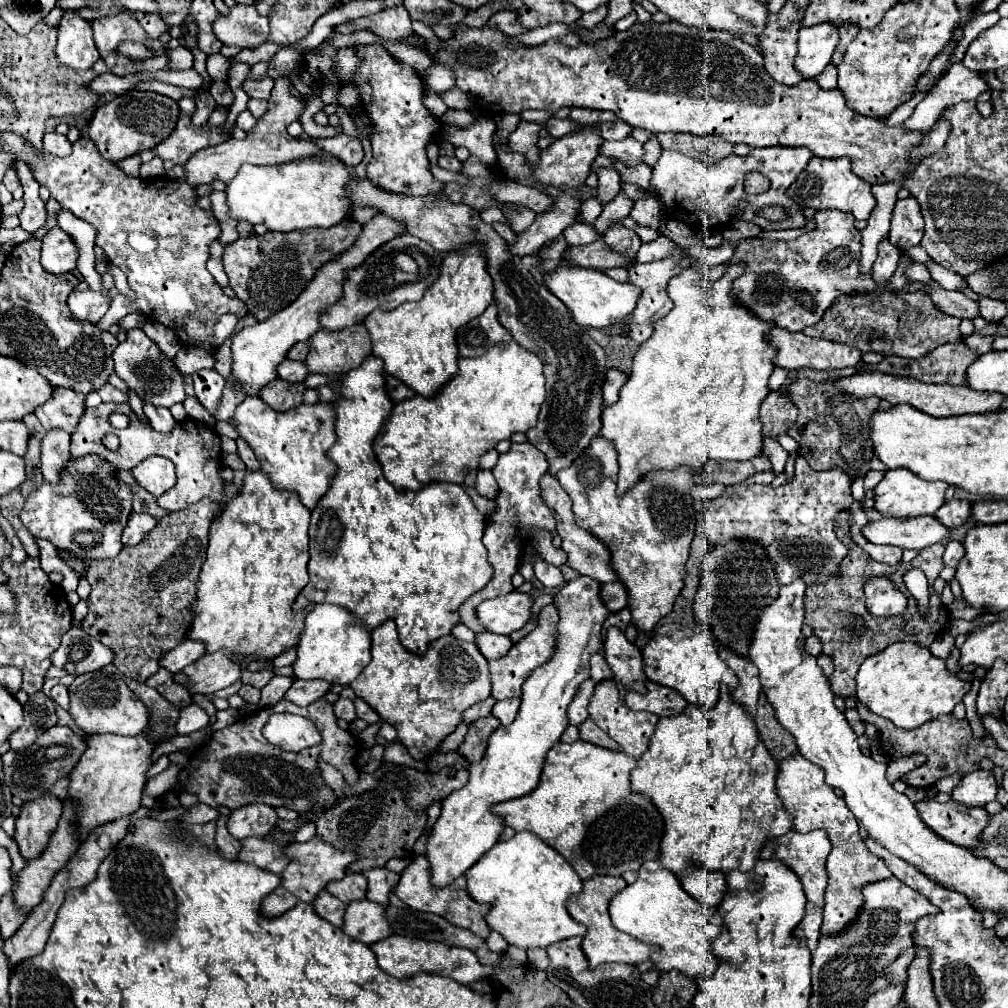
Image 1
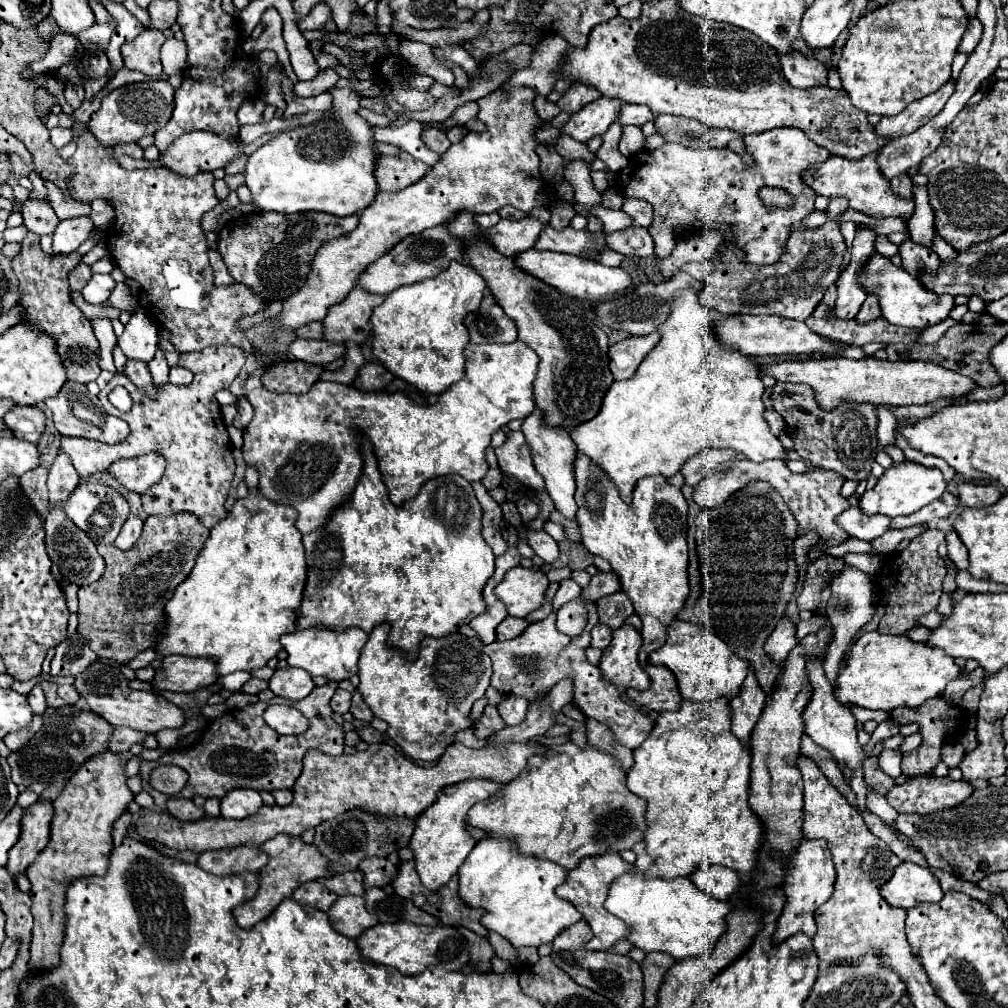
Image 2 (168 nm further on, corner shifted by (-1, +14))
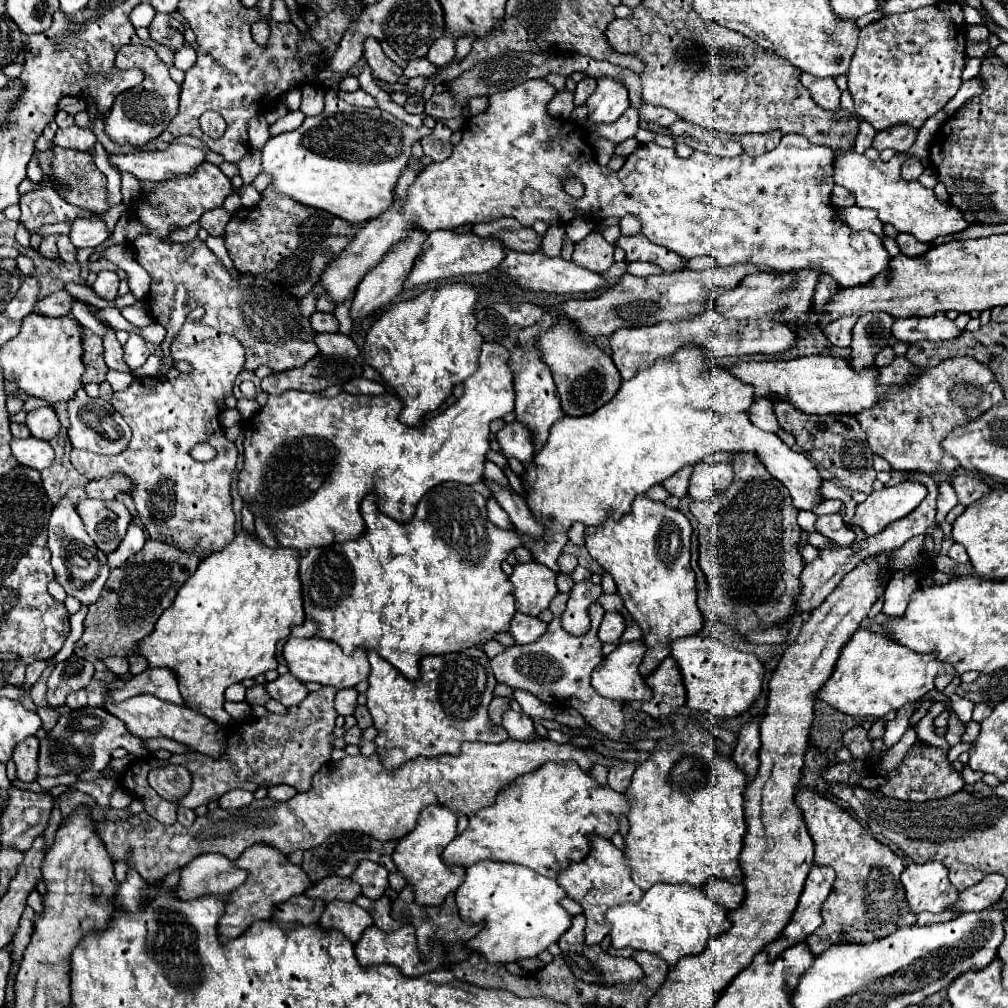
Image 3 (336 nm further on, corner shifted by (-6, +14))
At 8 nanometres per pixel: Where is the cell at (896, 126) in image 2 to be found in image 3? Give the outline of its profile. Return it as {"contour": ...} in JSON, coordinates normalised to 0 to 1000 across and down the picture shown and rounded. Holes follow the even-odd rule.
{"contour":[[[890,123],[884,127],[878,127],[874,131],[868,133],[866,139],[866,147],[870,147],[872,151],[878,147],[886,147],[892,151],[898,151],[906,145],[908,137],[910,137],[910,127],[908,125],[900,125],[900,123]]]}

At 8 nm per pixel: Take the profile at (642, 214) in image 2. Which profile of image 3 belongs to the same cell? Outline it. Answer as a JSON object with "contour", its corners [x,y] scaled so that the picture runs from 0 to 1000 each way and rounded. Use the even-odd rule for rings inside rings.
{"contour":[[[628,212],[618,214],[616,220],[614,220],[614,224],[616,224],[616,232],[618,234],[628,234],[628,232],[636,230],[636,218],[632,214],[628,214]]]}

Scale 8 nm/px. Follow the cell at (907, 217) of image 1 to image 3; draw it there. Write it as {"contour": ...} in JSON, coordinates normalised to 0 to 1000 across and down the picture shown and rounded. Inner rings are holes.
{"contour":[[[902,157],[902,159],[898,159],[898,163],[894,167],[894,177],[904,181],[904,179],[910,179],[914,175],[914,171],[916,171],[916,165],[910,159]]]}

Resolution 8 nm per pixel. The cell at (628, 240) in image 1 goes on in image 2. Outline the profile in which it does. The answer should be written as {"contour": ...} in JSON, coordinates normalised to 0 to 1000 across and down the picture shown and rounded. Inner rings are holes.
{"contour":[[[623,224],[619,228],[601,232],[601,242],[603,242],[603,246],[607,246],[619,254],[633,254],[633,256],[649,254],[649,240],[641,226]]]}

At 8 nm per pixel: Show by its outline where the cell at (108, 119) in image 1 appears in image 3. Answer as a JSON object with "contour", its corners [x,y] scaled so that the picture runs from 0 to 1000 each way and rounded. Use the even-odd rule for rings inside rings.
{"contour":[[[142,44],[123,45],[116,52],[114,64],[120,69],[140,67],[144,71],[144,79],[138,85],[114,97],[110,111],[104,117],[104,133],[116,143],[142,145],[148,139],[156,137],[166,127],[166,123],[174,117],[178,107],[178,83],[170,79],[166,65],[160,62],[154,50]]]}

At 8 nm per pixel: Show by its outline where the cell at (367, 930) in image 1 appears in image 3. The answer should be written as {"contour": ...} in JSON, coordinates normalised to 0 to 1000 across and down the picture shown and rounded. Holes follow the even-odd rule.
{"contour":[[[330,893],[324,895],[320,909],[316,911],[318,921],[334,921],[338,923],[350,937],[358,931],[360,923],[370,919],[370,911],[364,903],[358,903],[352,895]]]}

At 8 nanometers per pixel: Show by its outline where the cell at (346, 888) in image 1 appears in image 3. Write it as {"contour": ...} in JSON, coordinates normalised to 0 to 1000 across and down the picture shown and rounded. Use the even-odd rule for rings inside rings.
{"contour":[[[324,869],[318,875],[311,877],[307,883],[303,883],[303,887],[309,891],[320,891],[322,895],[328,895],[332,891],[340,895],[350,895],[358,887],[358,879],[348,871]]]}

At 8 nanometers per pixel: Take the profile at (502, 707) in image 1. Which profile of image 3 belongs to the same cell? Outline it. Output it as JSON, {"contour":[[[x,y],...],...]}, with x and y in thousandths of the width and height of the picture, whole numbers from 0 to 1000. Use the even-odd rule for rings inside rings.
{"contour":[[[503,704],[499,708],[499,722],[505,726],[509,734],[523,734],[531,726],[529,714],[523,708],[511,704]]]}

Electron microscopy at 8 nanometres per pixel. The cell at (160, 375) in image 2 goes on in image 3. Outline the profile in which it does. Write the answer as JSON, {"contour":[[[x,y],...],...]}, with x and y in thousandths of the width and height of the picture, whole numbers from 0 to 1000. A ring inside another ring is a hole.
{"contour":[[[150,351],[146,355],[146,359],[134,367],[134,373],[154,373],[154,371],[158,371],[158,367],[160,367],[160,355]]]}

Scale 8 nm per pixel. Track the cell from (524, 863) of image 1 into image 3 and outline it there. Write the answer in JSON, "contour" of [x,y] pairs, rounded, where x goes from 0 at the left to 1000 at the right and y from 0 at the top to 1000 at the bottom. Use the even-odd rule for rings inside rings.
{"contour":[[[475,853],[463,861],[459,877],[451,885],[455,907],[465,917],[477,917],[479,923],[465,935],[485,954],[507,954],[527,950],[553,935],[568,915],[568,909],[557,899],[563,887],[557,885],[551,873],[533,867],[531,863],[493,853]]]}

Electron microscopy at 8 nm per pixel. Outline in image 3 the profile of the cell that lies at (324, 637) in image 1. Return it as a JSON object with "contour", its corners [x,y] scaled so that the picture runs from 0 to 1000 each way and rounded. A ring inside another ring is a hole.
{"contour":[[[287,633],[281,643],[281,651],[287,659],[287,667],[301,677],[316,677],[332,681],[334,685],[350,683],[366,671],[366,657],[360,643],[354,643],[350,649],[340,649],[340,645],[328,635],[316,633]]]}

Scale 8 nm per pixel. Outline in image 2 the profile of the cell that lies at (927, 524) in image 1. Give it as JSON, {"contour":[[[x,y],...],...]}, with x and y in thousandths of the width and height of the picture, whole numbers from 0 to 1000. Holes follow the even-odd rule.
{"contour":[[[841,504],[833,510],[833,514],[829,514],[829,520],[833,520],[833,524],[843,534],[861,536],[861,538],[875,532],[881,526],[881,518],[883,514],[877,514],[873,510],[857,512],[851,504]]]}

